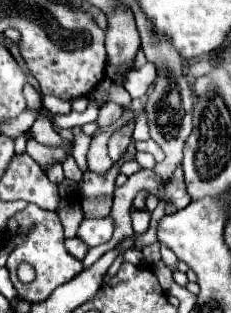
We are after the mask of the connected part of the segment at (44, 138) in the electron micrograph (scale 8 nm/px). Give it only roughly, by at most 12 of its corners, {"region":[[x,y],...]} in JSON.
{"region":[[37,118],[31,126],[33,136],[41,144],[66,147],[72,152],[72,142],[53,130],[47,118]]}

